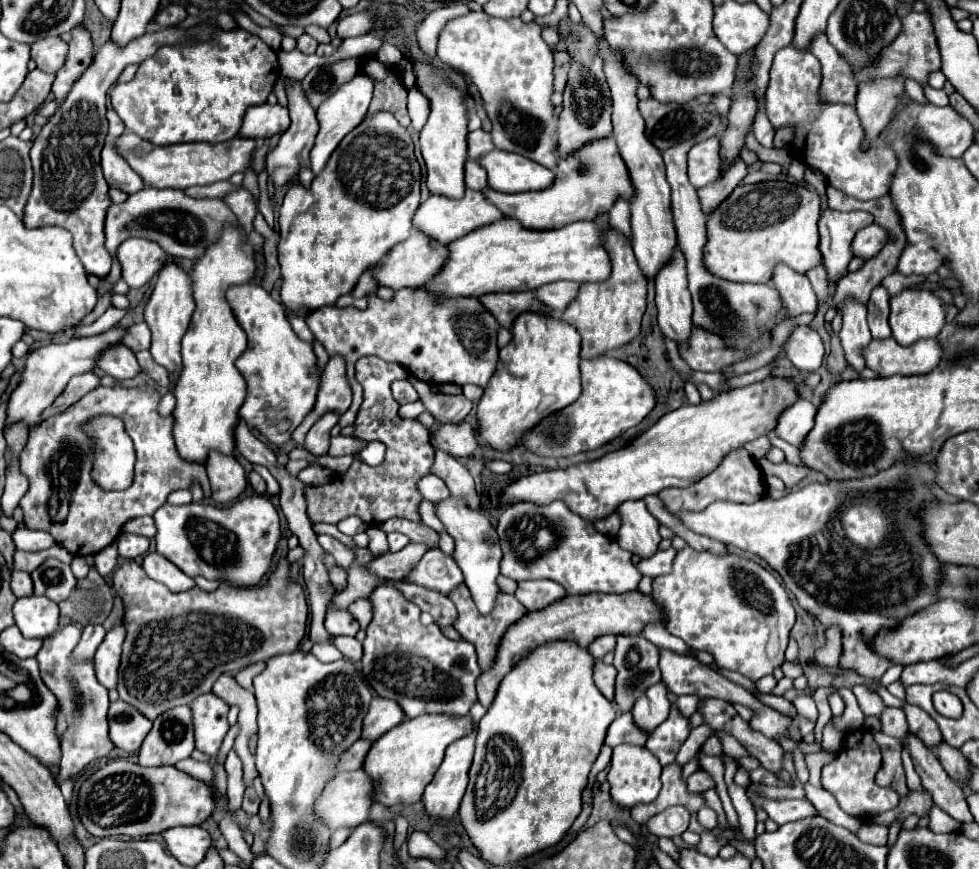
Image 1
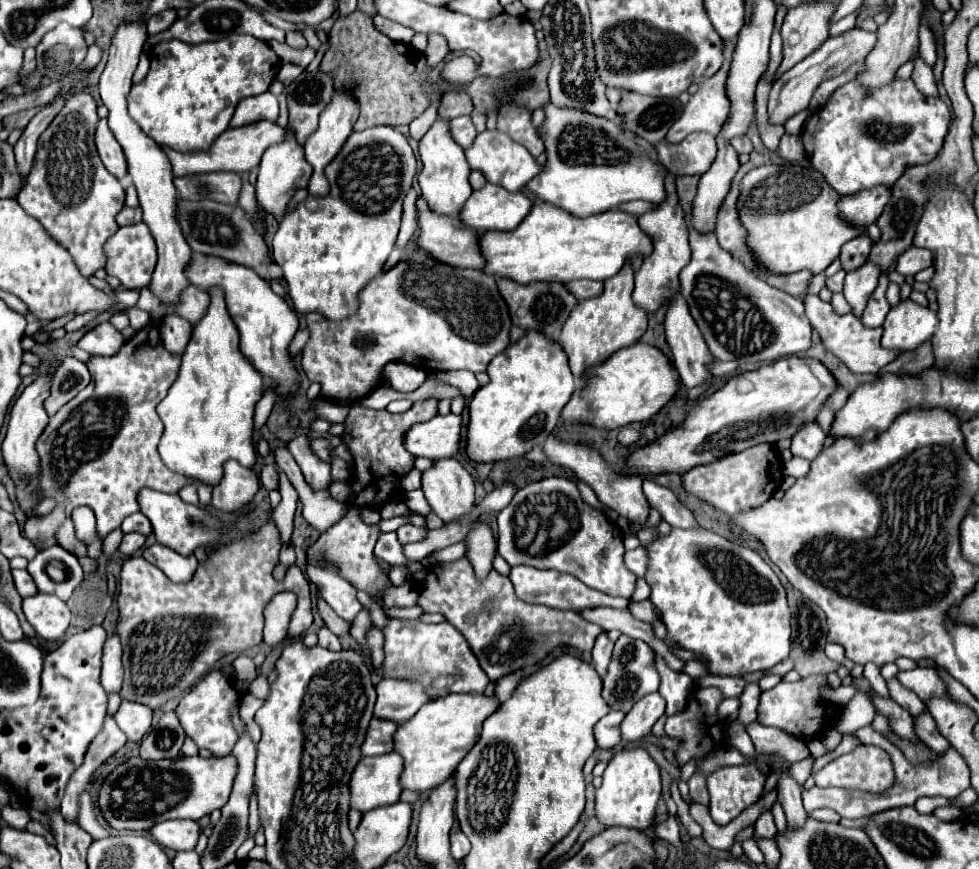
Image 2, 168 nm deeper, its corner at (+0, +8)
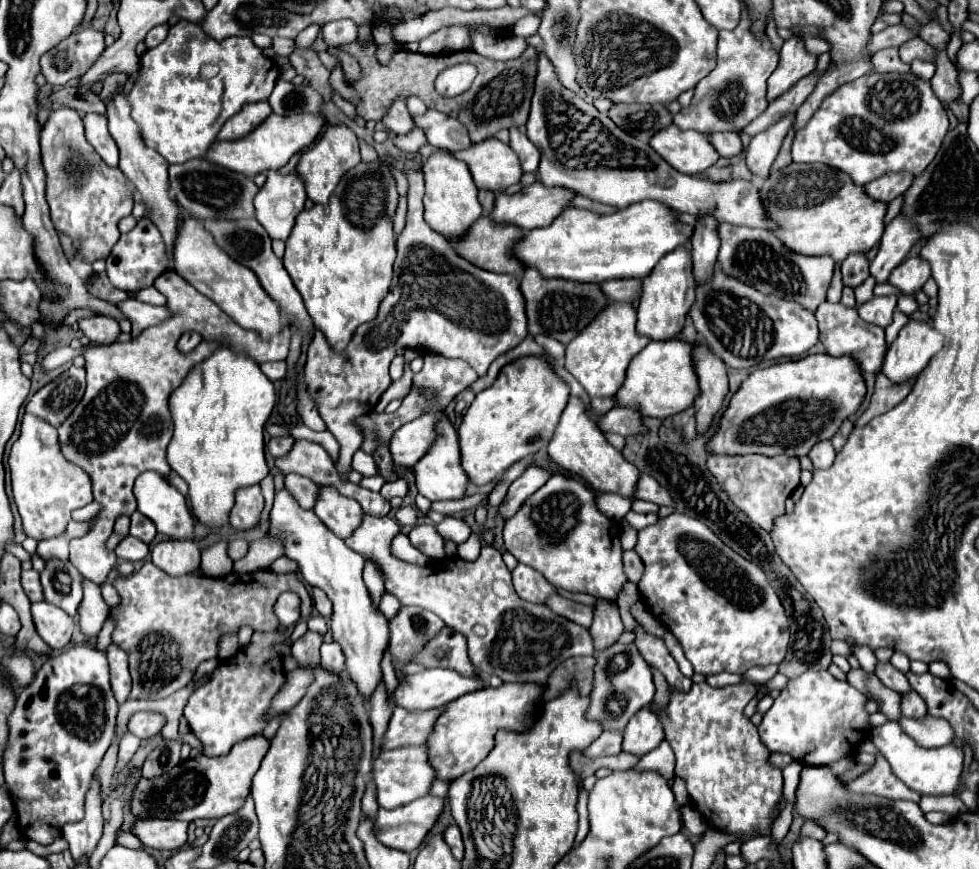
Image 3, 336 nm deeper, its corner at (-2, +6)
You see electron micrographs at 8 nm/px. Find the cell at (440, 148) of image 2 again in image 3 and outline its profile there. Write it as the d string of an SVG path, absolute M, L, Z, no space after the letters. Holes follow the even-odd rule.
M435 151L423 163L421 173L425 177L425 221L443 237L461 237L469 223L477 221L483 213L477 201L477 187L471 179L469 167L447 151Z

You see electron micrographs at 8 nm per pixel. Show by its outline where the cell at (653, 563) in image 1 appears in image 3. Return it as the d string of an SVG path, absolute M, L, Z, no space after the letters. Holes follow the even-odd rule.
M625 551L623 553L623 565L625 565L625 575L629 577L629 581L639 583L643 573L645 573L645 565L643 565L641 557L635 551Z

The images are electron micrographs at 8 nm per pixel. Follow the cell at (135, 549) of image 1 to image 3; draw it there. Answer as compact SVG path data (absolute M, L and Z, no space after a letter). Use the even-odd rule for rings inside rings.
M127 535L127 537L115 547L115 553L117 553L117 557L123 559L123 561L139 563L139 561L143 561L143 559L147 557L149 547L147 547L143 541L139 541L137 537Z

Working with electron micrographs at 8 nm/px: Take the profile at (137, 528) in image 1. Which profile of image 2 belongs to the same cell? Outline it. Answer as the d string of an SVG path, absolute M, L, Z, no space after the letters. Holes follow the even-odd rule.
M133 513L129 515L123 525L121 525L123 533L141 533L141 535L151 535L151 523L143 513Z

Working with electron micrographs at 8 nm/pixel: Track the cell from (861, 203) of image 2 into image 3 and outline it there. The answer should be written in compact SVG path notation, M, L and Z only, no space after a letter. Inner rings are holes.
M887 173L885 177L879 177L877 181L871 181L865 185L865 193L881 203L891 203L895 197L903 195L905 189L909 189L913 177L909 173Z

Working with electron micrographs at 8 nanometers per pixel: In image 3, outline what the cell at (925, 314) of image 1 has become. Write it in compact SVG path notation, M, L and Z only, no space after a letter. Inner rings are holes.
M909 319L885 353L883 373L895 383L909 381L925 369L937 349L941 349L941 335L933 325Z

